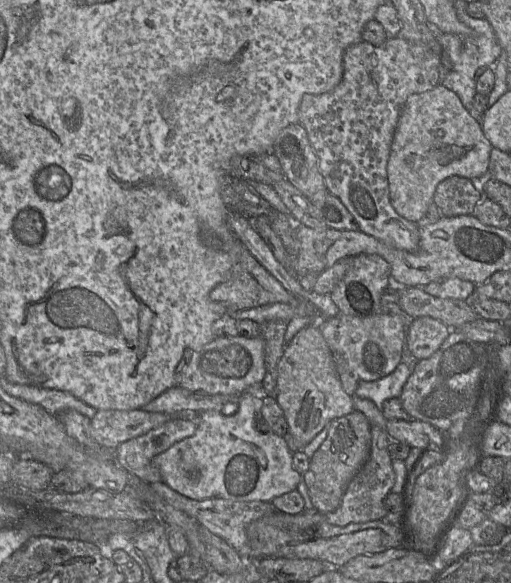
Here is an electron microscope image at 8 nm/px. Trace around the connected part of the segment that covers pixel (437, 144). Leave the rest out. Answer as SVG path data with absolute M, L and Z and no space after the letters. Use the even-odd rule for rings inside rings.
M438 84L432 90L410 95L401 109L387 164L392 206L403 218L421 224L441 181L458 175L481 182L488 176L491 149L491 143L484 135L480 122L469 113L452 90Z

